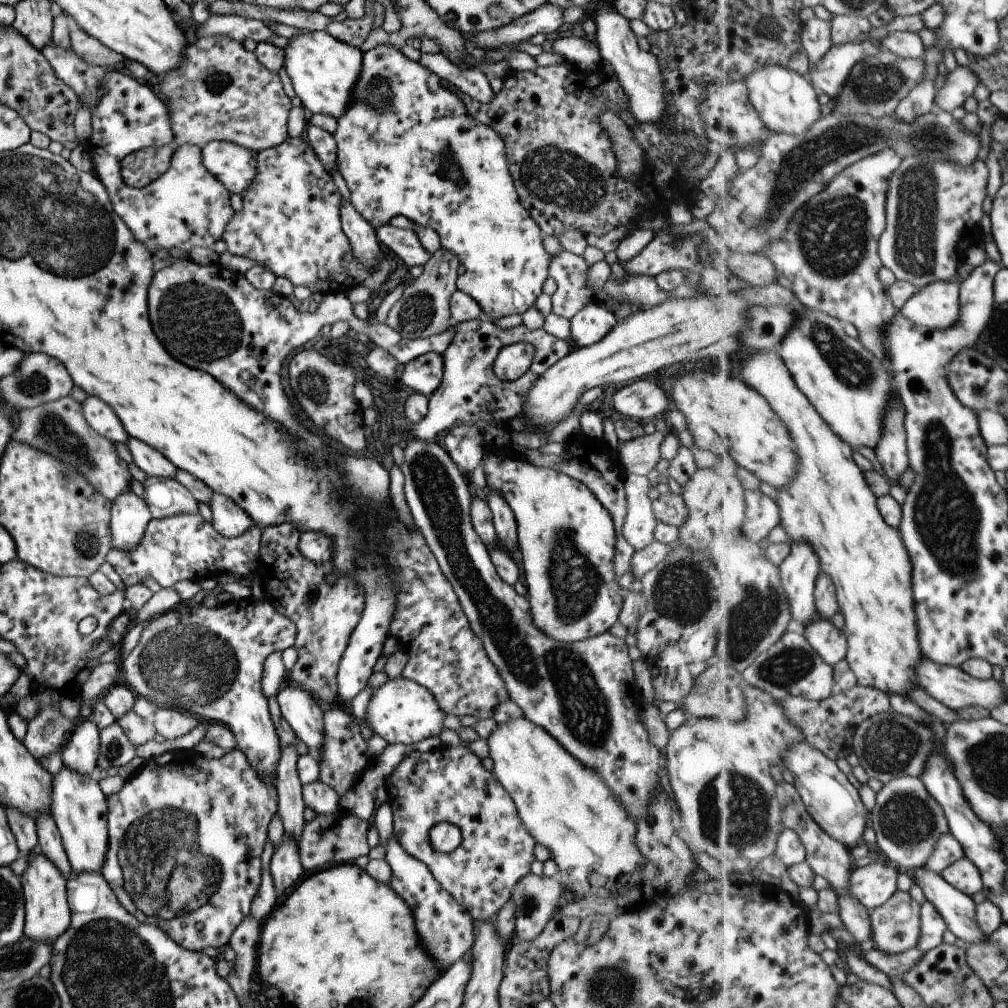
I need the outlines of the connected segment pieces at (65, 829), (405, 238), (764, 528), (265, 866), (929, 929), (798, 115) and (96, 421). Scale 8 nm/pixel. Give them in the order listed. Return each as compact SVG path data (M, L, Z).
M63 766L58 774L54 775L52 780L52 790L50 790L50 813L61 834L62 844L68 860L74 872L96 872L102 875L102 866L106 860L106 852L108 852L108 829L107 829L107 796L104 795L96 776L82 776L70 768Z
M388 223L380 226L376 234L379 242L388 246L409 267L424 266L432 258L432 254L422 246L414 230L396 228Z
M746 488L747 518L742 528L743 535L762 544L768 534L783 522L779 505L761 491Z
M269 838L262 849L261 862L262 871L260 876L260 887L258 888L258 896L252 900L250 906L250 916L256 920L263 920L264 917L273 909L279 901L276 896L276 890L273 884L273 879L270 874L270 862L273 855L274 847Z
M930 900L923 904L922 920L923 930L919 948L926 953L944 944L944 936L950 931L950 926L944 914L938 910L938 906Z
M778 64L765 65L750 75L746 82L752 103L772 133L806 134L818 120L823 118L822 106L818 100L820 92L809 78L795 72L794 69Z
M92 396L85 400L86 402L82 403L84 418L100 436L104 436L114 443L126 444L130 440L129 434L108 404L104 404L100 398L92 398Z

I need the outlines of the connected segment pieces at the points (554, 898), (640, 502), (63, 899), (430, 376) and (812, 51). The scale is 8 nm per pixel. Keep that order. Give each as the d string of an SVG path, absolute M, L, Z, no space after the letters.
M528 873L516 882L510 900L516 906L515 933L519 940L534 940L559 907L562 886L554 876Z
M629 474L624 484L628 510L623 535L635 551L644 550L655 541L653 535L658 521L653 514L651 500L647 495L650 485L648 477L636 474Z
M28 852L26 855L30 855L28 868L23 876L20 876L25 900L23 936L28 940L53 944L68 930L71 921L68 896L66 896L67 878L64 878L60 870L43 853L32 854L32 852Z
M426 352L404 364L398 378L400 384L430 399L442 382L443 370L443 356L438 352Z
M814 18L806 22L803 28L803 44L811 63L822 60L835 46L832 20L828 22L822 18Z

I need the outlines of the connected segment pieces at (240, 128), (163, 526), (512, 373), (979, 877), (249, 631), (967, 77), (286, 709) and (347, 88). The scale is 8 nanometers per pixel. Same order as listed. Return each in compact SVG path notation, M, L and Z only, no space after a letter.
M210 36L210 38L198 38L196 42L188 43L188 46L184 48L182 52L182 62L180 62L180 68L168 72L164 78L159 78L155 81L150 81L151 85L157 92L162 92L164 100L168 102L168 108L170 108L170 124L172 124L172 130L174 132L174 145L182 146L182 144L196 144L203 148L212 140L228 140L232 144L238 144L242 148L248 148L248 150L254 150L254 152L263 151L268 148L274 148L278 144L282 144L286 138L288 138L288 119L289 112L292 107L291 98L286 95L284 88L282 88L282 82L280 76L270 72L266 66L262 66L256 58L255 51L248 51L242 45L242 42L238 40L232 40L232 38L226 38L226 36Z
M200 513L198 514L177 514L160 520L152 518L148 521L148 528L140 540L140 544L134 550L116 550L112 547L106 554L106 562L109 562L122 582L129 587L136 583L148 582L148 578L153 578L160 584L161 588L173 587L176 582L194 581L200 582L204 578L218 578L220 574L236 576L237 579L244 579L251 576L253 569L259 565L259 550L261 545L262 527L256 524L248 528L242 536L238 538L224 538L214 530L211 522L206 522Z
M516 343L502 348L492 366L500 380L513 381L520 378L534 361L535 347L530 343Z
M968 857L950 865L943 872L943 875L950 884L970 896L986 890L987 882L983 878L983 872L978 868L975 861Z
M252 596L245 597L241 599L232 598L232 602L216 605L213 608L205 608L201 604L198 606L188 606L187 602L180 601L173 609L170 609L167 614L156 618L156 620L150 621L150 623L142 630L142 635L138 645L124 658L121 662L121 671L126 679L126 686L130 688L137 696L147 698L152 700L154 704L158 707L172 707L186 711L198 717L201 715L202 720L205 723L205 718L209 720L214 720L214 722L220 723L221 725L227 726L234 734L236 738L236 750L240 750L250 766L256 770L258 778L262 778L264 782L272 784L276 787L276 766L278 766L278 761L281 757L281 746L276 728L272 722L269 706L267 703L267 698L262 694L262 678L263 678L263 668L268 656L272 652L282 652L288 647L292 647L295 642L295 636L297 634L296 625L287 616L284 616L278 612L274 606L268 600L258 600L254 599Z
M959 66L953 73L948 74L946 84L938 90L936 109L954 112L964 106L964 102L974 96L978 84L982 82L970 68Z
M285 686L278 693L277 701L282 716L288 721L298 740L308 746L308 752L320 756L320 746L324 738L324 705L303 688Z
M326 31L302 32L290 38L284 50L284 68L292 81L295 94L309 115L328 114L340 118L354 98L360 94L360 72L363 53L355 47L336 39Z

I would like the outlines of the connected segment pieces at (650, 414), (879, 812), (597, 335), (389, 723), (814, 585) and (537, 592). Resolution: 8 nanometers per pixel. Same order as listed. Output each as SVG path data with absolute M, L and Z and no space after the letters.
M643 378L618 390L612 406L621 417L632 418L641 424L665 417L672 407L664 390Z
M898 777L885 784L882 792L878 793L871 812L870 826L876 832L877 845L881 847L886 859L902 871L911 873L926 866L930 856L936 852L942 836L952 834L944 806L930 794L920 777Z
M598 303L586 304L570 320L570 337L576 346L592 346L614 328L617 318L608 307Z
M403 676L382 683L372 693L366 708L366 724L373 732L386 740L387 744L412 746L421 740L438 737L444 728L446 712L438 706L432 692L415 680Z
M794 542L792 554L781 564L780 568L782 568L784 588L788 592L792 614L794 614L792 626L801 629L806 627L808 620L812 620L816 616L816 589L818 588L818 579L823 572L822 562L820 562L820 558L816 558L816 550L810 544Z
M496 456L496 462L486 462L486 458L482 460L482 468L484 468L486 484L490 490L496 490L502 494L502 498L508 502L508 506L512 508L517 524L518 535L518 556L522 556L522 570L524 570L524 582L528 588L528 602L530 602L530 612L532 612L532 620L534 626L544 632L548 638L562 643L573 643L594 638L608 632L610 628L618 620L618 613L622 610L624 599L620 597L621 587L614 572L614 551L616 546L615 528L610 513L600 504L600 501L582 484L579 480L564 474L559 470L549 467L533 466L530 462L522 462L520 458L504 458L504 456Z

